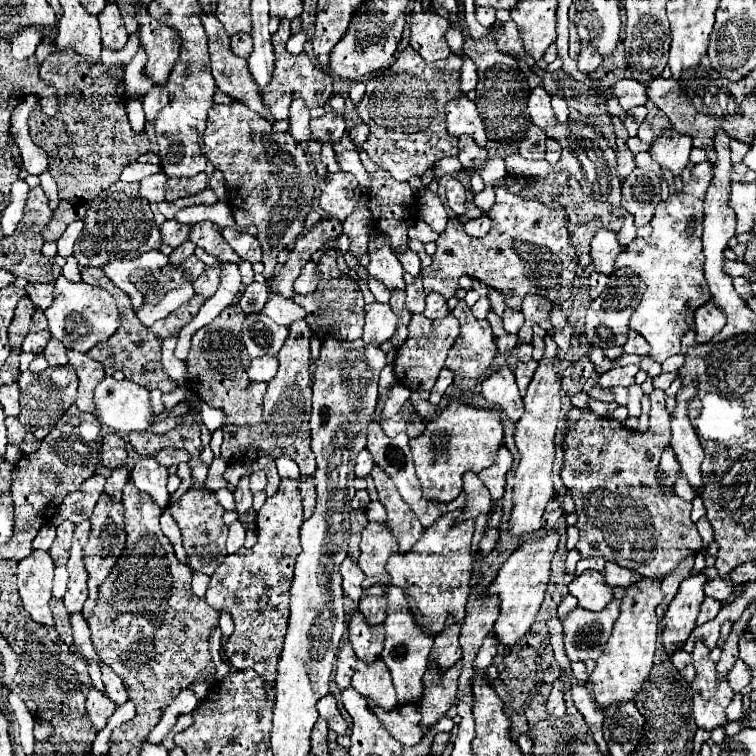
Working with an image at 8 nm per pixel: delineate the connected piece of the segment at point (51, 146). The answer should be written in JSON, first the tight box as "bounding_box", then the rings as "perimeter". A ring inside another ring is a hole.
{"bounding_box":[29,51,149,243],"perimeter":[[[63,51],[55,55],[55,59],[47,57],[41,63],[39,77],[47,85],[53,85],[57,89],[57,101],[59,101],[59,111],[55,117],[47,117],[39,107],[29,117],[31,139],[35,141],[35,145],[39,145],[49,155],[49,173],[59,183],[59,205],[41,233],[41,239],[47,243],[47,241],[57,241],[69,223],[85,217],[85,211],[89,209],[91,201],[103,189],[107,189],[119,179],[123,167],[137,161],[139,155],[149,151],[149,139],[145,133],[135,133],[129,125],[127,111],[125,111],[127,99],[125,99],[123,71],[107,71],[107,67],[103,67],[101,61],[95,63],[95,67],[91,69],[87,67],[87,63],[79,63],[79,59],[71,55],[71,51]]]}

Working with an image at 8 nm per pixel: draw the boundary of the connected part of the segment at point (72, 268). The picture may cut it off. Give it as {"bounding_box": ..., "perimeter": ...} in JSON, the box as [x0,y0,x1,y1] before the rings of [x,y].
{"bounding_box":[61,255,81,281],"perimeter":[[[71,255],[71,257],[67,257],[67,263],[65,263],[65,267],[61,269],[61,273],[69,279],[69,281],[81,281],[81,271],[79,271],[79,263],[77,263],[77,259]]]}

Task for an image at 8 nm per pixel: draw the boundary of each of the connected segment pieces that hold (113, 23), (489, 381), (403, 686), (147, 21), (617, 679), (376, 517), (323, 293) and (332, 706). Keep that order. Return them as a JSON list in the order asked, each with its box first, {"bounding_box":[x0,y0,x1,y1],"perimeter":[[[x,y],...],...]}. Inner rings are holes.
[{"bounding_box":[99,3,129,51],"perimeter":[[[107,3],[105,9],[99,13],[99,25],[101,25],[103,47],[111,51],[121,51],[129,37],[115,3]]]},{"bounding_box":[481,367,523,423],"perimeter":[[[501,367],[501,371],[483,381],[481,395],[491,407],[497,405],[505,415],[509,415],[509,421],[513,423],[517,423],[519,415],[523,415],[523,401],[517,391],[515,375],[507,367]],[[511,415],[515,415],[515,419],[511,419]]]},{"bounding_box":[381,587,433,703],"perimeter":[[[387,587],[387,617],[383,621],[385,627],[385,649],[381,653],[381,659],[387,663],[387,669],[391,671],[393,687],[397,691],[397,703],[415,703],[423,695],[423,675],[427,671],[427,659],[433,645],[433,637],[429,637],[425,631],[419,631],[415,627],[415,621],[411,619],[409,601],[403,595],[401,587]]]},{"bounding_box":[135,9,179,85],"perimeter":[[[139,9],[135,17],[139,21],[141,47],[147,53],[145,73],[149,79],[153,79],[153,83],[165,85],[173,65],[179,59],[179,35],[177,31],[171,31],[169,27],[155,23],[145,9]]]},{"bounding_box":[585,577,663,709],"perimeter":[[[643,577],[639,583],[631,585],[627,595],[621,599],[621,615],[615,621],[611,639],[607,641],[607,651],[597,659],[597,665],[595,661],[585,663],[587,673],[591,673],[591,677],[585,681],[585,687],[595,699],[597,709],[607,709],[611,705],[617,707],[621,703],[633,701],[639,693],[641,683],[651,673],[659,633],[659,619],[655,615],[655,609],[661,603],[661,597],[663,595],[659,591],[659,579]]]},{"bounding_box":[367,501,387,523],"perimeter":[[[371,501],[369,505],[367,505],[367,517],[369,517],[369,521],[377,521],[377,523],[387,523],[387,511],[383,509],[383,505],[381,505],[381,501]]]},{"bounding_box":[295,251,365,341],"perimeter":[[[327,251],[327,261],[319,261],[321,267],[321,283],[311,295],[295,295],[295,303],[305,309],[305,321],[311,329],[311,333],[319,339],[325,341],[327,335],[335,335],[339,341],[357,341],[361,339],[363,333],[363,311],[365,311],[365,301],[361,295],[361,289],[355,279],[349,275],[343,275],[337,271],[335,265],[335,251]]]},{"bounding_box":[317,693,347,735],"perimeter":[[[331,693],[317,701],[317,711],[319,711],[319,715],[329,723],[329,729],[331,729],[331,731],[335,731],[337,735],[345,735],[345,733],[347,733],[347,723],[345,723],[345,719],[343,719],[343,715],[339,713],[337,699],[335,699]]]}]

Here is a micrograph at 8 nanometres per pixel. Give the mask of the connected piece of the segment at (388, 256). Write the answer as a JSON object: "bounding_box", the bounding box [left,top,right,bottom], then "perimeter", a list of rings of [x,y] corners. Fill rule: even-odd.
{"bounding_box":[367,231,405,291],"perimeter":[[[377,231],[371,233],[369,253],[371,253],[371,261],[367,265],[369,275],[375,277],[379,283],[383,283],[389,291],[405,289],[405,279],[403,279],[405,271],[399,259],[393,255],[387,239],[383,239],[383,235],[379,235]]]}

